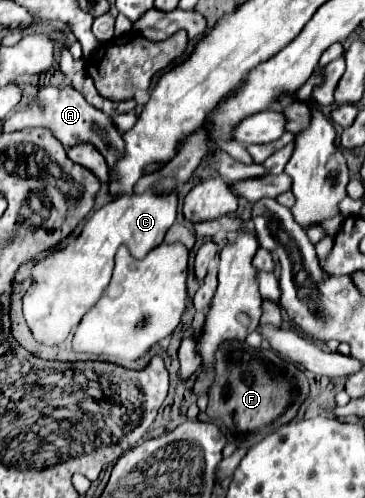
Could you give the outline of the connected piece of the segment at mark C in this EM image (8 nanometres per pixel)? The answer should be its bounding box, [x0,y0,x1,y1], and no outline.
[24,193,176,347]

